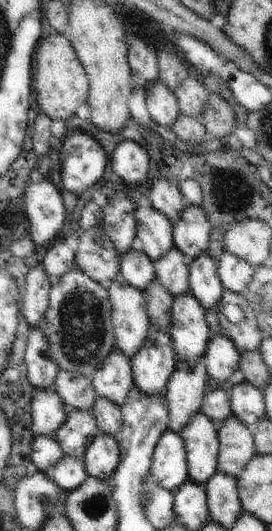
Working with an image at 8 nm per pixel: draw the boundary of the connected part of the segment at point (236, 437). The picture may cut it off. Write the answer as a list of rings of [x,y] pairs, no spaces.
[[[230,415],[225,425],[217,431],[219,453],[217,456],[217,472],[234,478],[240,478],[242,471],[255,457],[253,429]]]

